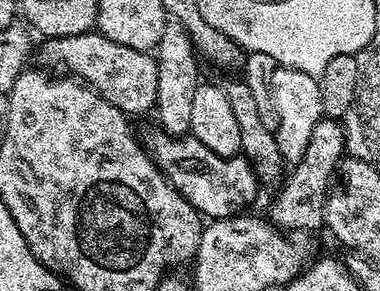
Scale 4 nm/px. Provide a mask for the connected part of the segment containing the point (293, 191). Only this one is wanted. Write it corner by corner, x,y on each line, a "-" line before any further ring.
323,119
316,123
313,128
312,139
309,140
308,149
304,157
292,165
292,168
285,174
284,180
277,190
274,202
270,205
269,220
283,231
294,231
290,229
322,229
326,216
326,194
336,176
339,165
344,160
346,153
346,130
337,120

